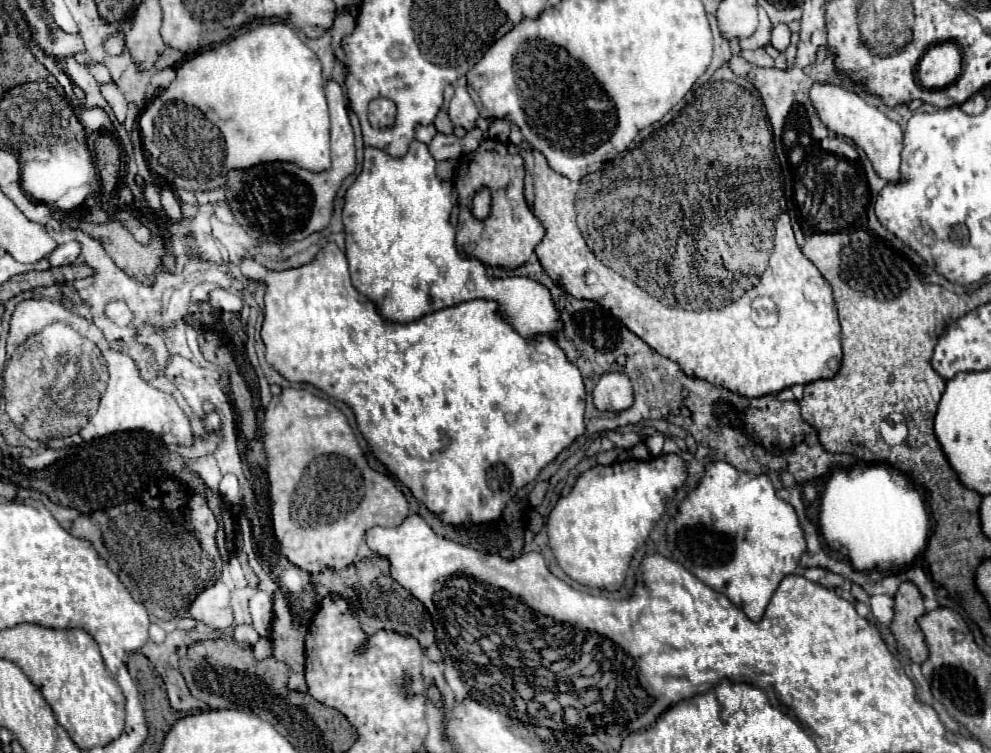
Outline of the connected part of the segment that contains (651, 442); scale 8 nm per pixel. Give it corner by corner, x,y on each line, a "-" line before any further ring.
655,432
655,434
645,442
645,446
647,446
647,450
649,450
651,456
659,456
661,450
663,450
663,436
661,436
659,432

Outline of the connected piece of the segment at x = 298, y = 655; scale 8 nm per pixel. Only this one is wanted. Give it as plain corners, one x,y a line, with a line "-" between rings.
281,590
273,606
273,624
271,624
271,642
273,656
289,666
289,688
295,692
307,692
305,684
305,628
293,628
293,616

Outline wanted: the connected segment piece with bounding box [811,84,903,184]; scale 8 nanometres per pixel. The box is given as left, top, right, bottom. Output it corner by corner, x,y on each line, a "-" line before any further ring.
815,84
811,88
811,100
815,110
819,112
821,122
833,130
837,136
845,136
851,138
855,144
859,144
863,148
863,152
867,154
867,158
871,160
875,172
891,182
891,184
899,184
901,178
901,152
903,152
903,128
893,122
891,118
887,118
887,114
877,108
867,104
863,98
859,98
857,94
841,88
841,86
831,86
831,84

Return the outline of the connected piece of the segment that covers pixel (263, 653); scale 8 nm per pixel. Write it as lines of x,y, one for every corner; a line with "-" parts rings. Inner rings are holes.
259,638
259,642
253,646
253,656
257,660
265,660
271,656
271,642
267,638

